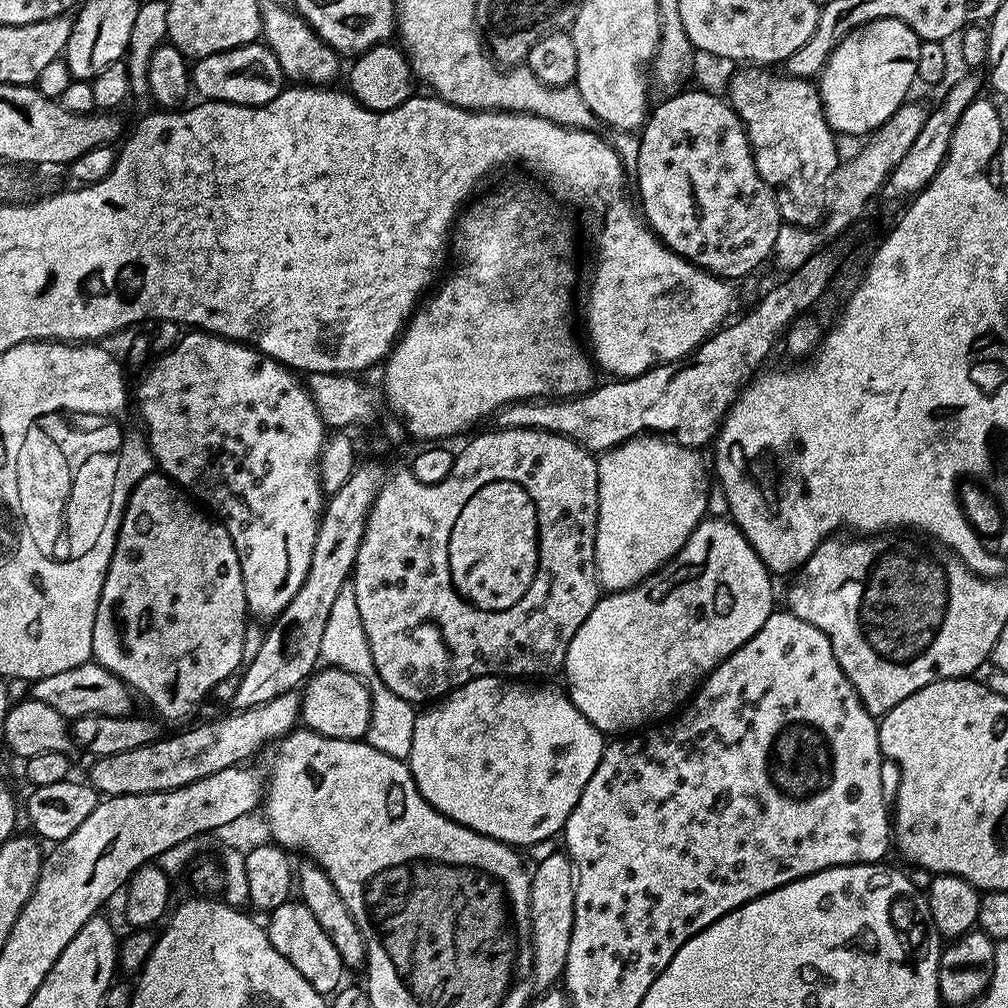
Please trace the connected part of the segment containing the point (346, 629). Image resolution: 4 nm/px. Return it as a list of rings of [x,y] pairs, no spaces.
[[[346,586],[341,590],[326,618],[320,659],[325,665],[341,668],[354,674],[367,686],[372,699],[372,709],[366,743],[374,746],[374,750],[382,750],[382,754],[390,754],[390,758],[407,761],[410,746],[414,746],[414,722],[418,712],[410,701],[406,698],[398,698],[398,694],[394,694],[394,690],[390,690],[390,686],[382,682],[374,666],[374,658],[370,654],[370,642],[366,638],[366,630],[362,626],[362,614],[358,614],[358,606],[351,586]]]

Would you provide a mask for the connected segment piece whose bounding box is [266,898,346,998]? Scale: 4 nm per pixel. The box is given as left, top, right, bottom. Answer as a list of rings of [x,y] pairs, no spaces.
[[[289,898],[284,904],[269,911],[266,918],[266,931],[274,950],[278,950],[278,954],[282,954],[282,958],[286,958],[286,962],[290,962],[290,966],[294,966],[294,970],[298,970],[298,974],[302,974],[302,978],[306,978],[306,982],[310,982],[310,986],[314,986],[321,996],[331,997],[341,987],[340,979],[346,975],[346,969],[342,954],[338,954],[326,930],[318,926],[314,914],[310,914],[308,907],[299,899]]]

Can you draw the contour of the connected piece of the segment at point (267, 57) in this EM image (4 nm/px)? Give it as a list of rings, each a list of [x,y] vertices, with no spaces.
[[[257,42],[243,44],[241,48],[235,48],[234,50],[199,57],[191,65],[190,84],[194,92],[200,95],[197,97],[204,100],[221,100],[231,104],[249,104],[251,108],[256,108],[259,104],[268,104],[274,98],[278,98],[278,94],[284,91],[286,87],[286,77],[282,66],[279,65],[278,58],[275,57],[271,49],[265,43]]]

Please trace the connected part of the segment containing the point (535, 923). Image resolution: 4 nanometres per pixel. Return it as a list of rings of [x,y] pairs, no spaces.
[[[557,850],[550,858],[535,861],[530,872],[530,910],[532,920],[532,983],[537,989],[548,990],[561,979],[570,954],[570,934],[574,930],[574,898],[576,877],[572,861]]]

